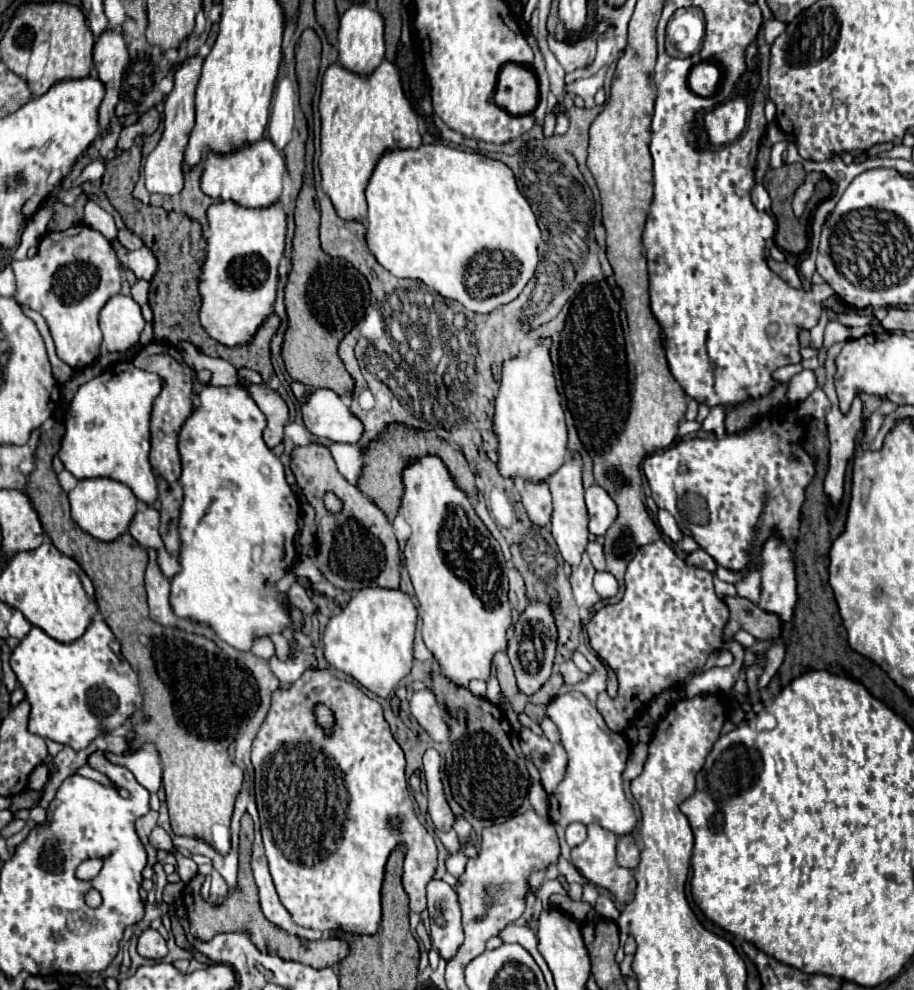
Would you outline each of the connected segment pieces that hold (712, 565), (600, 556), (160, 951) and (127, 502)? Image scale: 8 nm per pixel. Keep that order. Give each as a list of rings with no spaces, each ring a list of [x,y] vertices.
[[[698,549],[698,551],[694,551],[694,553],[690,553],[688,555],[688,559],[686,559],[690,565],[696,565],[696,567],[702,567],[702,569],[708,569],[708,571],[716,571],[716,561],[704,551],[704,549]]]
[[[594,539],[594,541],[588,543],[586,551],[588,551],[590,559],[592,559],[592,565],[594,565],[598,571],[604,571],[604,569],[606,569],[606,561],[604,561],[604,547],[602,547],[602,543],[600,543],[598,539]]]
[[[146,929],[138,937],[138,953],[146,959],[162,959],[168,953],[164,937],[156,929]]]
[[[94,477],[94,479],[82,479],[78,485],[68,493],[70,507],[72,507],[72,519],[92,537],[100,541],[114,541],[118,535],[122,535],[130,519],[136,513],[136,495],[130,487],[126,487],[120,481],[108,479],[108,477]]]

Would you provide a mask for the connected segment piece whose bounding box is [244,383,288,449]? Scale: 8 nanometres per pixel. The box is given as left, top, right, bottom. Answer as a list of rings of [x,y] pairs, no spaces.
[[[246,383],[244,387],[252,395],[252,399],[256,401],[256,405],[262,409],[262,413],[266,415],[266,419],[268,419],[268,427],[264,431],[264,435],[266,435],[264,443],[272,449],[284,437],[284,425],[288,421],[288,407],[286,407],[284,399],[276,391],[272,391],[270,387],[266,387],[266,385]]]

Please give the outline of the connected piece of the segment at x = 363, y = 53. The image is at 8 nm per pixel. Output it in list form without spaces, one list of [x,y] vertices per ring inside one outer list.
[[[354,1],[340,19],[338,31],[338,61],[354,73],[370,73],[384,59],[384,19],[370,1]]]

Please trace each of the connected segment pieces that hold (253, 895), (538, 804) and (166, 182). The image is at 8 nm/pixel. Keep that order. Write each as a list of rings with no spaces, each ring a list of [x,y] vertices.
[[[240,853],[240,867],[238,867],[238,885],[232,889],[232,893],[226,895],[226,899],[220,905],[212,905],[208,903],[208,899],[204,899],[200,895],[200,885],[202,885],[202,877],[196,875],[190,883],[184,885],[182,891],[182,901],[188,913],[188,921],[190,921],[190,931],[192,935],[196,935],[198,939],[212,939],[214,935],[222,933],[222,931],[246,931],[250,933],[250,939],[254,941],[254,945],[258,949],[266,949],[272,955],[278,955],[282,959],[294,959],[312,967],[332,967],[338,961],[342,961],[348,955],[348,943],[344,939],[318,939],[318,941],[302,941],[296,935],[286,933],[284,929],[276,927],[274,923],[270,923],[260,909],[258,903],[258,887],[254,883],[254,875],[250,869],[250,855],[252,853]]]
[[[533,782],[527,795],[534,811],[538,815],[547,816],[549,813],[548,795],[538,782]]]
[[[192,55],[184,63],[180,63],[174,73],[174,89],[170,95],[166,95],[166,101],[164,101],[164,133],[158,147],[148,155],[146,167],[144,167],[146,189],[150,193],[176,195],[184,187],[182,163],[184,163],[184,151],[188,147],[188,139],[194,127],[194,91],[200,81],[200,71],[202,71],[202,57]]]

